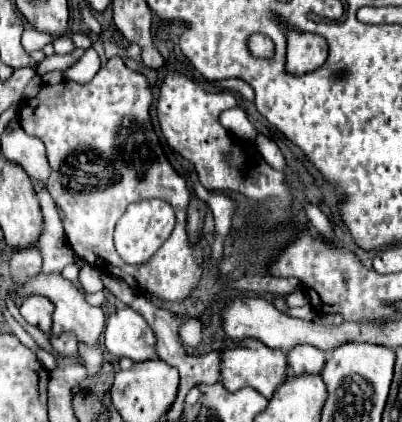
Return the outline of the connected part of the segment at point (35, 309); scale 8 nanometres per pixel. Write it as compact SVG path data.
M28 297L20 305L20 315L26 319L26 323L42 329L46 335L52 331L52 313L54 305L46 297Z

